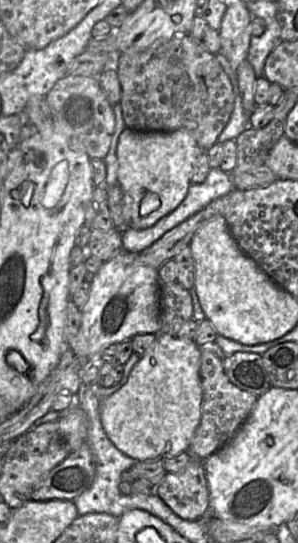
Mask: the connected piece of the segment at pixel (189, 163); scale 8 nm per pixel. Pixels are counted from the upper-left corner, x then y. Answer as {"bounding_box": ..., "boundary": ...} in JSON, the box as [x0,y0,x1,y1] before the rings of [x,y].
{"bounding_box":[118,127,203,229],"boundary":[[[125,127],[118,139],[118,182],[127,206],[130,226],[146,229],[176,209],[185,199],[193,170],[203,150],[186,129],[137,131]]]}

